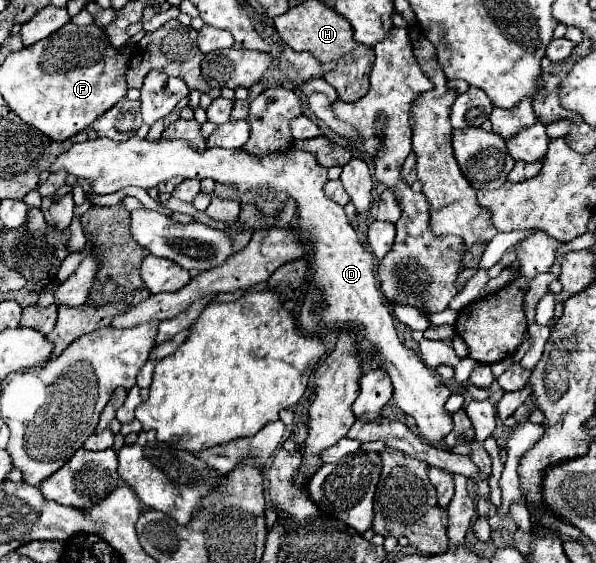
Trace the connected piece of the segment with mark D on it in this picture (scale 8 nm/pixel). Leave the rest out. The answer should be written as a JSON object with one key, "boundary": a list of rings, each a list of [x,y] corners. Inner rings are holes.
{"boundary":[[[97,137],[97,139],[87,139],[83,143],[73,145],[67,153],[61,153],[55,163],[51,165],[53,171],[65,167],[67,173],[89,181],[93,193],[105,195],[105,193],[115,193],[117,189],[123,189],[127,185],[135,185],[135,187],[143,187],[143,189],[151,189],[157,187],[159,183],[171,179],[171,177],[183,177],[183,179],[205,179],[211,177],[219,183],[229,183],[235,185],[241,191],[247,189],[255,189],[255,187],[271,187],[273,191],[285,191],[289,197],[293,197],[297,201],[297,219],[299,219],[299,231],[305,239],[311,241],[311,249],[313,249],[313,277],[311,281],[305,281],[305,297],[303,297],[303,305],[301,305],[301,313],[299,313],[299,327],[305,333],[311,335],[325,335],[323,331],[329,329],[361,329],[365,331],[365,337],[377,347],[377,357],[381,359],[381,367],[389,373],[391,381],[393,381],[393,399],[395,405],[411,415],[415,419],[415,423],[419,425],[419,435],[421,439],[429,441],[429,443],[439,443],[443,441],[449,431],[453,429],[453,419],[451,413],[447,413],[445,409],[445,401],[449,399],[451,391],[441,383],[439,375],[433,369],[427,369],[425,363],[419,359],[419,355],[411,349],[407,349],[399,337],[397,331],[393,327],[393,317],[385,305],[383,293],[377,287],[377,279],[375,279],[375,257],[359,243],[355,229],[349,225],[347,215],[343,211],[341,205],[333,203],[325,193],[323,193],[323,185],[327,183],[327,169],[321,167],[317,163],[317,159],[307,153],[307,151],[299,151],[293,145],[267,153],[263,157],[255,157],[251,153],[247,153],[245,149],[221,149],[221,147],[207,147],[203,151],[197,151],[195,147],[191,147],[185,139],[157,139],[157,141],[149,141],[149,139],[141,139],[141,137],[129,137],[125,141],[113,141],[107,137]]]}

